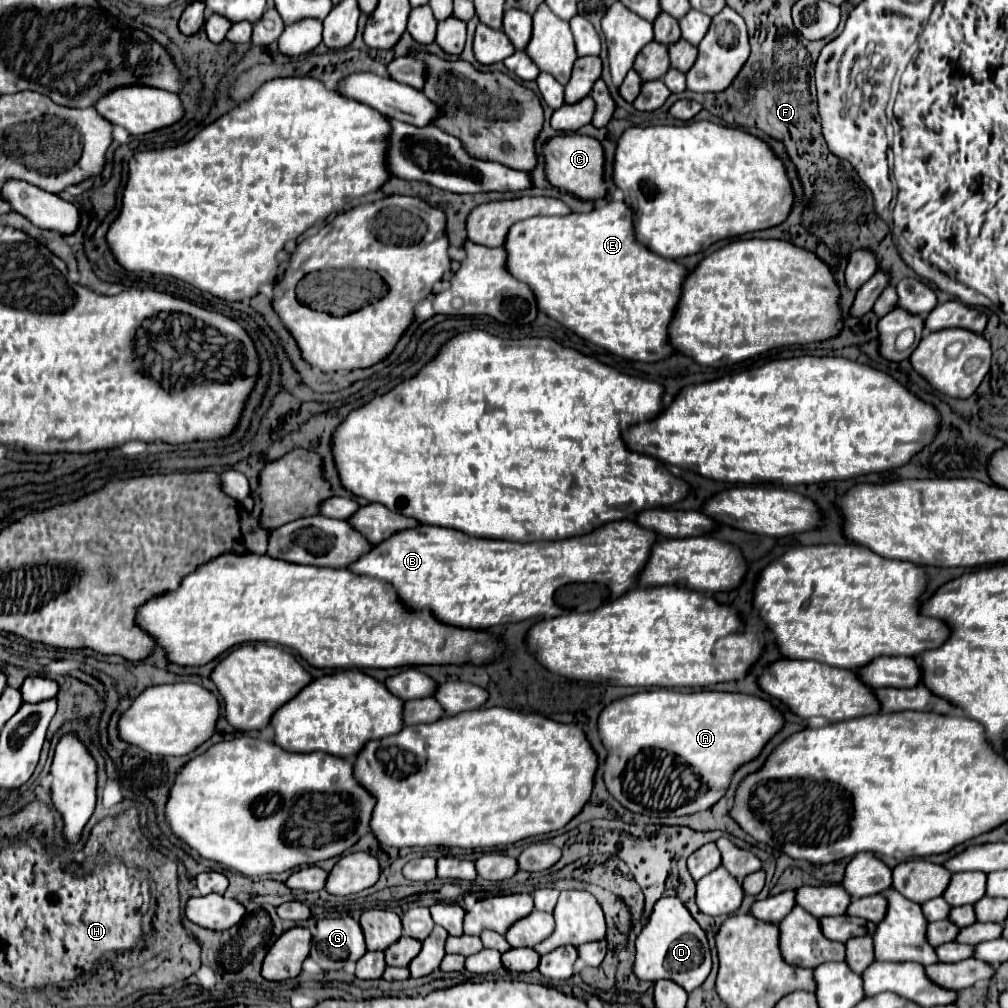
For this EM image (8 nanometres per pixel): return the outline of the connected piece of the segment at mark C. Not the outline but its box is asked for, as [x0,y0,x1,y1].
[545,134,609,200]

